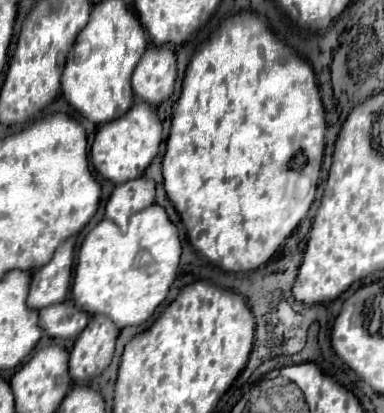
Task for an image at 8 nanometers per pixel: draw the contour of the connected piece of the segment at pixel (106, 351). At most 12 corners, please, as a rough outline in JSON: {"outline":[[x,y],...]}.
{"outline":[[92,317],[70,351],[74,381],[92,381],[114,353],[116,325]]}

